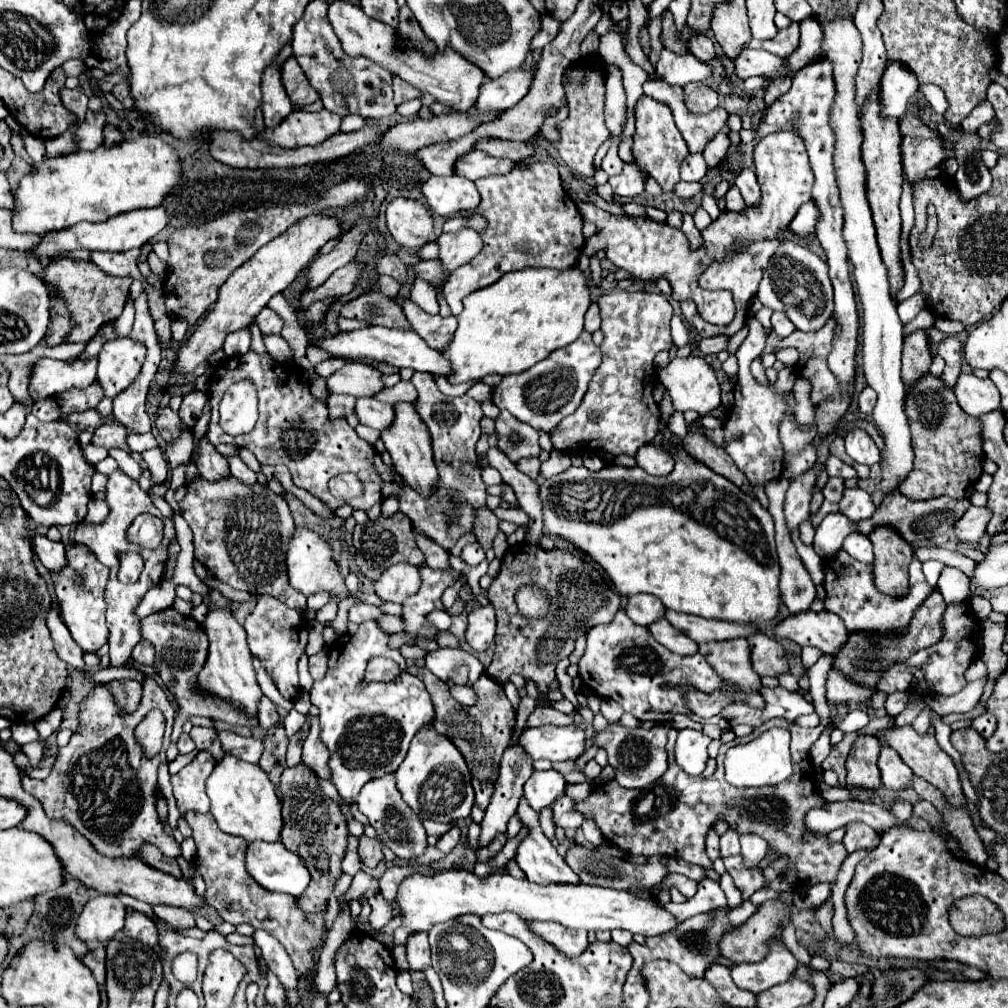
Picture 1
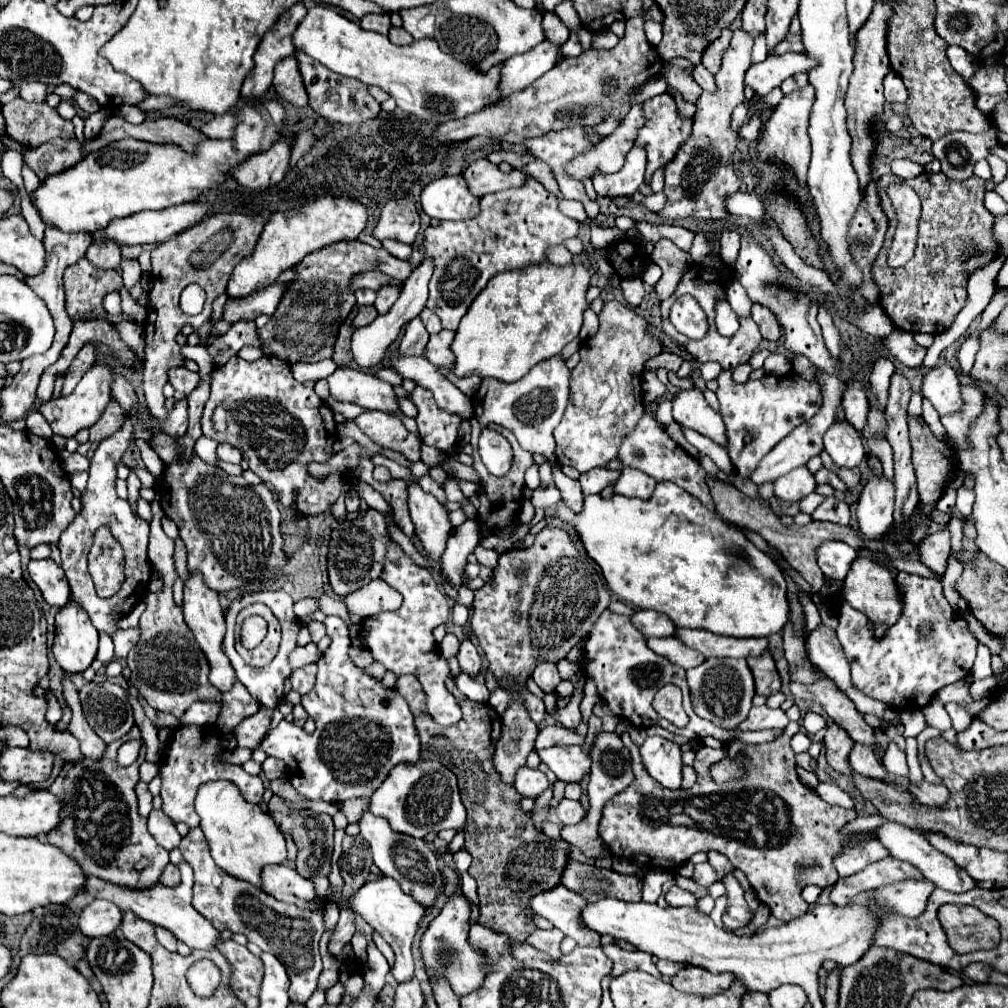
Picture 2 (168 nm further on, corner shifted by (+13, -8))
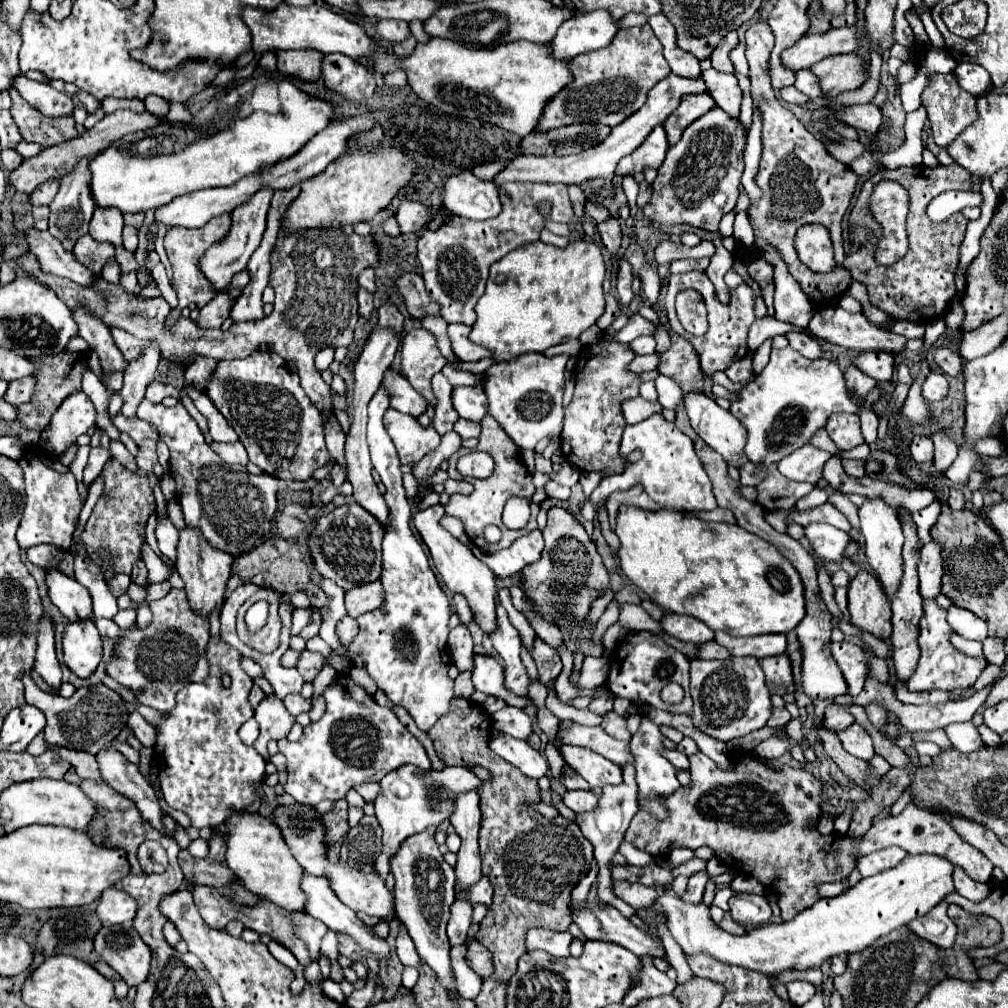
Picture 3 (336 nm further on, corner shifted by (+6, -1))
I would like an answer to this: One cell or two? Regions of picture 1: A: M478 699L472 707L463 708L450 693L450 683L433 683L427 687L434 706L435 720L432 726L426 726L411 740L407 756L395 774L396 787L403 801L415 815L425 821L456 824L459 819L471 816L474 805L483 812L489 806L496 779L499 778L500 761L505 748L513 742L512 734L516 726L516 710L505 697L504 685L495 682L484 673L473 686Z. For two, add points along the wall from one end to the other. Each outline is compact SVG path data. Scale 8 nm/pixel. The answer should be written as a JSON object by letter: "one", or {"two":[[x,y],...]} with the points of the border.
{"A":{"two":[[433,725],[433,728],[459,751],[466,762],[470,773],[474,804]]}}

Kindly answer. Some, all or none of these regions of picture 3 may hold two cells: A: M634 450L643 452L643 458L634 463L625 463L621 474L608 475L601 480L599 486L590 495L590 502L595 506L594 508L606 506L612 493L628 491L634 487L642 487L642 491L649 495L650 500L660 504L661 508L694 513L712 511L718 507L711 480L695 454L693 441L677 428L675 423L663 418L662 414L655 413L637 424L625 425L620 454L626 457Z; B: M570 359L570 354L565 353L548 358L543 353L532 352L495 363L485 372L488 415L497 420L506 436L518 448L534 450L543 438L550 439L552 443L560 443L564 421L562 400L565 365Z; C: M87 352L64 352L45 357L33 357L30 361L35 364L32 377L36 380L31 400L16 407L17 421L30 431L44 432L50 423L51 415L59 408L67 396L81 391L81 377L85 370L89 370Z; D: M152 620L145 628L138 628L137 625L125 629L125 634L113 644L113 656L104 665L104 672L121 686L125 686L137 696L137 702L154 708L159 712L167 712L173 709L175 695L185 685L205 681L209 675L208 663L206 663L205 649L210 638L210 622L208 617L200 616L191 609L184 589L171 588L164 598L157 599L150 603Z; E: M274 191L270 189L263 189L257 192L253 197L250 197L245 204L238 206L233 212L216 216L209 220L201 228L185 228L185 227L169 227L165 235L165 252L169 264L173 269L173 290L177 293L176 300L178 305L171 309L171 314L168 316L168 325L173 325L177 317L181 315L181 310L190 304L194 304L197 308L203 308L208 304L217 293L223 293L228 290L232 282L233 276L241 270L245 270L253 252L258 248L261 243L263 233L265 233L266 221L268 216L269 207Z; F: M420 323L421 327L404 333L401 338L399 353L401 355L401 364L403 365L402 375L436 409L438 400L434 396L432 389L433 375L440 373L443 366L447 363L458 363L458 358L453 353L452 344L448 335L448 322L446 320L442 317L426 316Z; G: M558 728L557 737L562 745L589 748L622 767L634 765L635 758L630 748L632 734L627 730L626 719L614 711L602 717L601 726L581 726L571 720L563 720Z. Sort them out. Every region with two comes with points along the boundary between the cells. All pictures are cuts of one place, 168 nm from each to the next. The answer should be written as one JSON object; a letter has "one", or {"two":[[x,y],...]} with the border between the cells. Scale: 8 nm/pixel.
{"A":"one","B":"one","C":"one","D":"one","E":{"two":[[230,213],[230,223],[225,235],[200,257],[197,264],[208,285],[216,293]]},"F":{"two":[[421,327],[433,336],[438,351],[448,362]]},"G":{"two":[[601,726],[613,737],[629,741]]}}

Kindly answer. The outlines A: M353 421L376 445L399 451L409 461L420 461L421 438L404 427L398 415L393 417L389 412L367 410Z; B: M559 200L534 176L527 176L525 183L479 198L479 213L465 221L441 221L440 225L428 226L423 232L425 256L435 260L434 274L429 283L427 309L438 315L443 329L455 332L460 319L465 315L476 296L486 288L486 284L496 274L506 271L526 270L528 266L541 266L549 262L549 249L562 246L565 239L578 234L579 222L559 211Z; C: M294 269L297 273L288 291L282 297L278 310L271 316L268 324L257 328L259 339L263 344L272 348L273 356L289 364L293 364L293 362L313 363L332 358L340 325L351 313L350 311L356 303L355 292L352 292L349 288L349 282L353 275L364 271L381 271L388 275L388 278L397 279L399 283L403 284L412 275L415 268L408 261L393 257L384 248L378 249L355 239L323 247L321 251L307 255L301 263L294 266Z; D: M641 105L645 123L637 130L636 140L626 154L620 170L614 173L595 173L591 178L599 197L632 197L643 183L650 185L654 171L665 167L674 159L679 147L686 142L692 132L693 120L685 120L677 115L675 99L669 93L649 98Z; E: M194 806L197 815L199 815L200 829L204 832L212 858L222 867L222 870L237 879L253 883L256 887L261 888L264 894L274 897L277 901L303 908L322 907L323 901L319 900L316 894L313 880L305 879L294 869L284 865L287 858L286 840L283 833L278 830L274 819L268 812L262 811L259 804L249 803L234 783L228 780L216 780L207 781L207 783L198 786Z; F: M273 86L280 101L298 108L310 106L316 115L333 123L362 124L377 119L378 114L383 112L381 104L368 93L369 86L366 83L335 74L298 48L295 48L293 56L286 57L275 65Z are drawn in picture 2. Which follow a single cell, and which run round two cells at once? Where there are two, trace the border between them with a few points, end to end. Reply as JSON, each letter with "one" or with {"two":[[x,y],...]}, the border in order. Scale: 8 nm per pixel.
{"A":"one","B":"one","C":"one","D":{"two":[[633,146],[639,146],[645,152],[645,182]]},"E":{"two":[[283,864],[268,863],[259,872],[261,887]]},"F":{"two":[[294,55],[301,80],[309,105]]}}

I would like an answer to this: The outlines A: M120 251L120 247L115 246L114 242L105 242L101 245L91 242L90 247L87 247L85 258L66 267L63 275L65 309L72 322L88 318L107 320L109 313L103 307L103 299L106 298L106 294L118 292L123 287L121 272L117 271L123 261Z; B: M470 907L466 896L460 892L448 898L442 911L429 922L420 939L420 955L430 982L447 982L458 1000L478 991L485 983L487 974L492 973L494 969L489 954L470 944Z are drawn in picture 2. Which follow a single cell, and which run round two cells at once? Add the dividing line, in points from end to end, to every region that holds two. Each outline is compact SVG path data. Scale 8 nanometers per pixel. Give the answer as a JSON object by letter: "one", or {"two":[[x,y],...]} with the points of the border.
{"A":{"two":[[84,258],[99,269],[116,270]]},"B":"one"}

